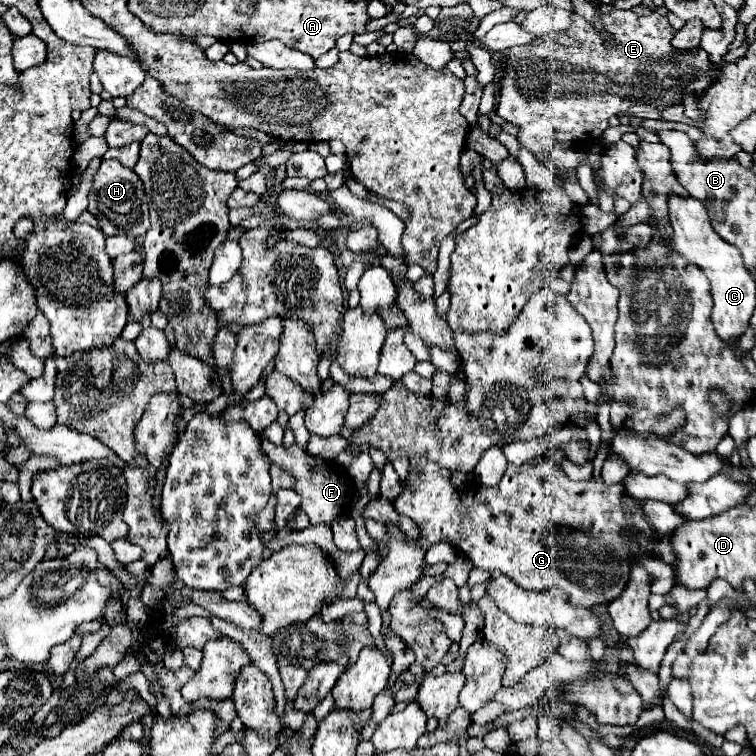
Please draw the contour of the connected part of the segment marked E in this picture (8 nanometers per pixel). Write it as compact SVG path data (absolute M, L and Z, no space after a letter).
M610 10L600 12L598 20L606 32L614 32L614 38L602 38L592 22L572 12L572 26L566 32L572 32L572 38L580 46L566 48L556 42L556 36L542 36L532 40L530 44L514 46L500 54L504 62L504 76L500 78L496 112L502 120L512 122L520 128L520 144L528 148L540 162L556 144L568 144L574 138L592 134L600 136L608 128L610 116L618 116L638 102L668 108L684 102L684 96L702 94L722 74L722 68L714 66L710 56L702 48L678 50L670 44L676 30L668 24L666 16L660 16L656 12L638 16L632 10Z

